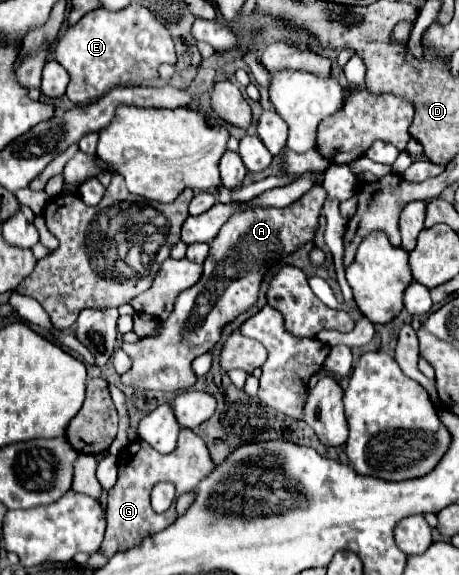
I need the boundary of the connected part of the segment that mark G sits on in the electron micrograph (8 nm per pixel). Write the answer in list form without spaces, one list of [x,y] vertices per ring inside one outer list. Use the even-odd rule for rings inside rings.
[[[188,428],[180,430],[178,446],[172,454],[152,452],[150,446],[142,440],[130,442],[126,446],[126,462],[124,462],[124,450],[118,458],[118,480],[108,490],[108,528],[106,528],[106,536],[100,546],[100,552],[106,558],[112,558],[116,552],[122,552],[122,550],[128,550],[128,548],[140,544],[142,538],[164,530],[166,526],[170,526],[176,520],[174,505],[161,514],[150,508],[150,492],[156,482],[162,482],[162,480],[174,482],[176,501],[180,494],[194,490],[200,484],[200,480],[204,480],[210,474],[212,468],[214,468],[214,462],[210,460],[204,440],[198,438]]]

